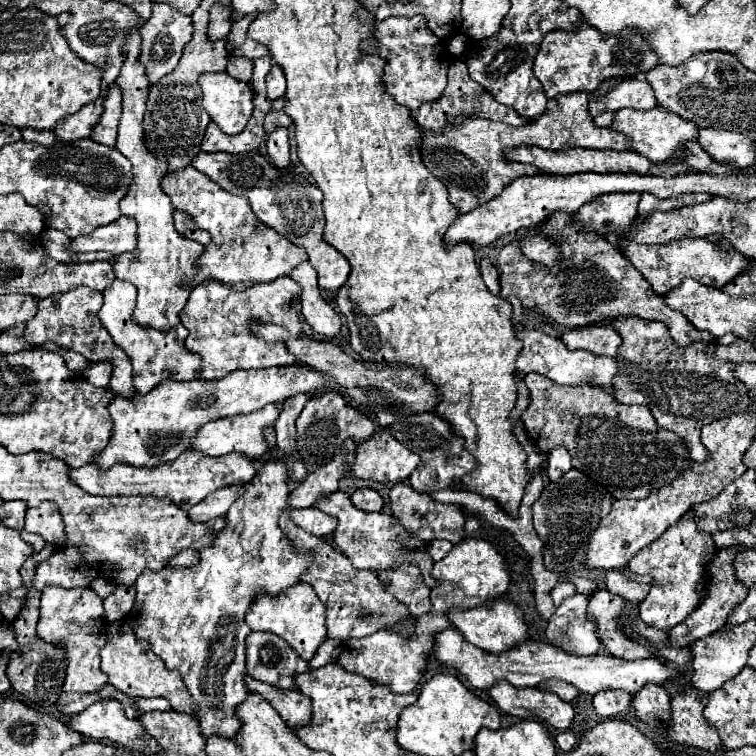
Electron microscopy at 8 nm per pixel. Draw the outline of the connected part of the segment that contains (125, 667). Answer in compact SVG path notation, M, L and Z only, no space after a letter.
M116 621L108 625L108 639L102 647L102 671L108 675L108 683L114 685L114 689L122 691L128 697L166 697L172 703L174 711L182 713L194 713L194 699L190 697L188 689L182 685L182 679L176 671L170 671L162 665L160 657L154 657L150 653L148 645L142 645L134 637L134 631L126 621Z

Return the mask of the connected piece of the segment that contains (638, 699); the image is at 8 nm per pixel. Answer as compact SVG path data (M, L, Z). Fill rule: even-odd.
M644 685L634 695L632 705L638 719L652 727L664 727L664 721L670 719L670 697L662 685Z

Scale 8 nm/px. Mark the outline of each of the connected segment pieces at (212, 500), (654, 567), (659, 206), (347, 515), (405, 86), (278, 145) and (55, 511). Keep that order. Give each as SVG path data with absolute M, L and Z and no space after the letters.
M230 485L226 489L218 489L214 493L210 493L210 497L206 497L206 501L190 508L188 511L190 518L194 521L208 521L214 517L224 517L228 507L242 493L242 489L244 489L244 485Z
M688 511L676 525L666 529L654 543L646 545L630 559L630 569L634 573L654 577L650 593L640 603L642 621L646 621L648 625L658 625L660 629L672 629L698 607L700 595L696 587L704 575L704 567L716 553L710 543L714 543L712 535L700 531L694 523L694 511Z
M644 193L638 205L638 215L646 215L652 211L670 211L670 209L678 209L678 207L686 207L686 205L696 205L696 203L706 203L708 199L712 199L710 193L692 193L692 195L678 195L678 197L670 197L670 199L658 199L650 193Z
M342 491L332 493L330 497L322 497L322 501L318 503L318 509L338 519L338 531L334 531L334 543L340 549L340 553L352 561L356 569L378 571L378 569L394 567L398 563L418 563L418 567L422 567L422 573L424 573L422 577L426 579L426 583L430 587L438 585L430 577L430 569L434 563L430 561L426 543L418 541L416 537L410 537L410 533L406 533L406 529L402 529L398 521L394 521L394 517L386 513L366 513L366 511L354 509L348 495L344 495Z
M388 17L380 21L374 27L372 39L360 43L360 51L378 55L386 61L382 77L386 93L392 95L400 105L406 105L410 111L416 111L426 101L436 101L446 87L446 69L450 61L444 57L444 43L426 29L426 21L422 21L422 17Z
M276 127L268 141L266 141L268 157L276 167L288 167L290 165L290 143L288 143L288 129L286 127Z
M44 501L38 507L30 507L26 511L26 527L28 533L42 535L50 545L62 547L66 545L66 531L60 509L51 501Z

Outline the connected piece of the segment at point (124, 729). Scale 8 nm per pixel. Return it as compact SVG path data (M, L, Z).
M116 699L98 701L86 711L70 717L66 725L90 739L104 739L114 741L124 747L132 747L144 755L158 751L152 737L146 737L142 723L128 719L124 715L122 705Z

